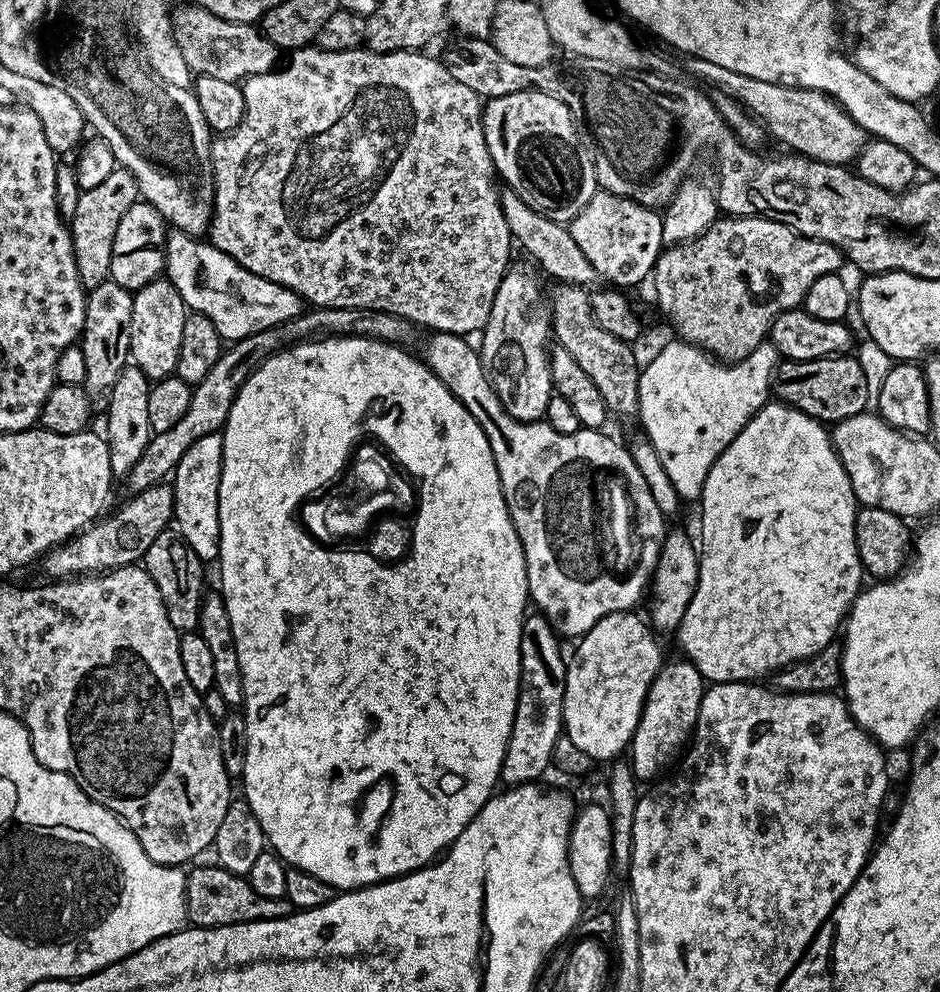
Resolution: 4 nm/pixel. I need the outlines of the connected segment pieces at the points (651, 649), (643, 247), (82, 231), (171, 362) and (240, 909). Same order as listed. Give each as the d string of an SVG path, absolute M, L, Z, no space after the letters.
M635 611L631 612L615 612L614 614L606 614L598 622L594 622L594 626L589 630L585 636L579 637L576 648L576 653L570 656L566 664L566 671L564 674L564 730L563 735L570 742L574 742L574 746L578 746L578 750L582 750L593 762L600 762L600 760L608 760L612 762L621 755L620 752L629 747L632 743L632 735L636 732L636 727L640 721L640 715L644 709L644 703L648 697L648 688L652 685L652 680L659 674L662 667L662 659L660 660L660 644L656 641L657 633L653 631L647 623L644 624L636 617Z
M597 190L590 202L586 202L586 206L582 206L580 213L570 221L572 236L587 261L597 271L599 279L604 282L609 280L609 285L619 286L624 290L628 290L631 284L640 284L643 280L645 283L651 277L652 270L656 267L656 259L666 247L662 238L663 225L664 217L657 209L648 208L630 197L620 197L603 190Z
M117 166L103 182L93 188L85 188L78 198L78 210L70 218L74 262L78 268L78 278L85 289L91 290L110 277L110 254L114 254L114 233L122 214L138 202L140 191L136 179L125 168Z
M157 278L142 286L133 295L134 314L130 318L130 360L146 374L149 381L164 380L173 375L178 362L178 350L182 346L182 330L190 314L182 294L174 290L167 278Z
M209 862L193 872L187 873L186 910L188 924L198 928L217 928L231 924L245 924L259 920L277 920L283 916L291 916L294 909L289 900L278 898L262 898L254 894L254 886L248 879L235 876L230 870Z

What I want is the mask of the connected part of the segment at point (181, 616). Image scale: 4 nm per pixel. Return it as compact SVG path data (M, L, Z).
M175 530L158 534L158 538L154 538L154 542L150 545L150 550L146 550L142 567L150 574L150 578L154 578L158 594L162 594L162 602L170 614L170 622L176 627L176 631L181 634L197 631L200 627L200 604L206 595L205 565L198 558L198 554L190 550L182 534Z

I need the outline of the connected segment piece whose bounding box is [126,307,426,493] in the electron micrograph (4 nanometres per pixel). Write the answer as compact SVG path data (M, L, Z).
M313 307L308 311L293 320L282 322L279 327L267 328L235 341L229 347L232 348L229 352L228 349L221 351L218 362L214 362L210 374L206 374L206 378L202 378L202 382L193 387L186 414L182 414L182 419L174 426L170 426L170 430L155 433L152 441L146 446L142 458L138 458L134 470L126 478L126 484L132 487L133 493L146 490L152 484L167 481L175 473L176 463L182 458L182 454L186 454L186 450L190 450L190 446L194 446L198 438L220 432L224 423L228 421L230 406L234 406L234 398L248 375L259 368L267 356L280 351L281 348L310 339L328 340L331 336L367 336L370 340L383 340L385 344L412 350L415 349L415 344L419 345L426 336L425 329L421 325L382 310Z

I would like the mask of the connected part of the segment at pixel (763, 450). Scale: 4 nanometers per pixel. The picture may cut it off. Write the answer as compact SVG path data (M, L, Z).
M786 403L765 404L758 410L758 414L754 414L754 418L750 418L750 422L746 422L738 438L734 438L734 442L730 442L730 446L726 446L726 450L718 454L714 466L710 466L710 474L706 474L698 507L700 507L700 540L698 536L700 577L696 583L696 593L690 598L690 606L686 606L686 614L682 614L678 637L680 636L681 642L684 643L683 655L692 661L705 681L712 684L756 682L764 678L760 676L771 677L786 666L797 664L799 660L810 659L837 639L848 615L848 609L862 591L866 573L859 560L858 546L855 544L858 501L850 478L838 458L836 449L832 446L829 429L823 423Z

